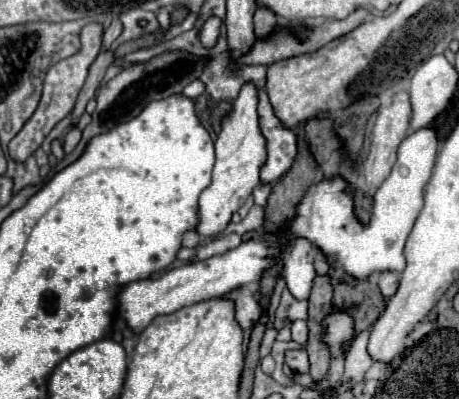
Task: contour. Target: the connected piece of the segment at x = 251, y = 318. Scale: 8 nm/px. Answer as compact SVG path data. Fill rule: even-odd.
M237 287L223 295L223 299L231 301L235 305L235 319L241 325L241 329L251 329L253 323L261 317L261 305L257 297L247 287Z

